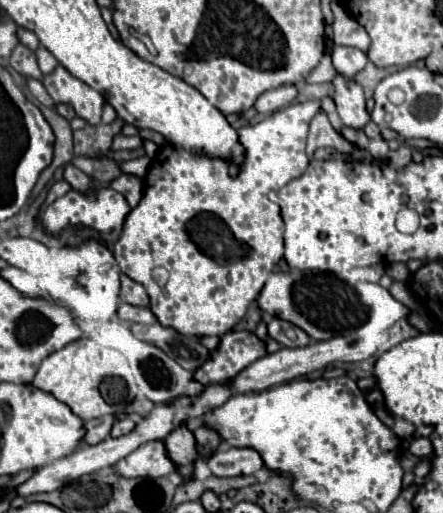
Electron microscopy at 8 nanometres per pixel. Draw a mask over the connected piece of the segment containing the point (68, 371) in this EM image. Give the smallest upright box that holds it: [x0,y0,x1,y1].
[33,339,127,421]

